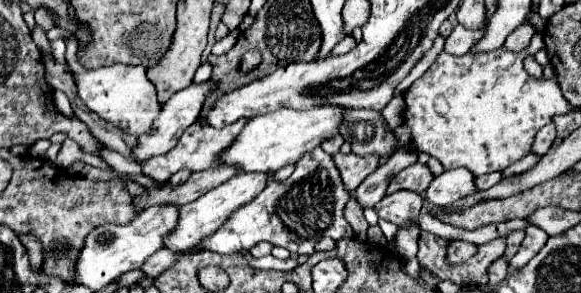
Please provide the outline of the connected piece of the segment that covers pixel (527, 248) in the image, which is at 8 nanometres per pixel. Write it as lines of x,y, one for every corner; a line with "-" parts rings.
528,225
528,227
526,227
526,237
524,237
518,253
516,253
516,255
512,257
512,261
510,261
512,269
522,269
522,267
546,245
546,239
548,239
548,235
546,235
540,227

